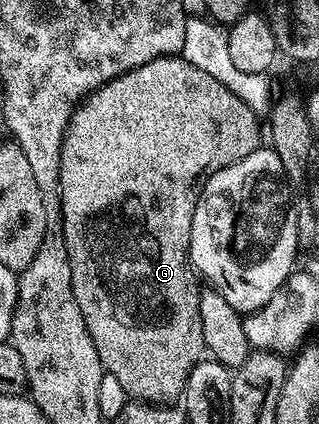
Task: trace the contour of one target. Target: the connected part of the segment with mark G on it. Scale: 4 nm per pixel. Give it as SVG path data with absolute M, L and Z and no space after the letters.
M181 57L153 59L136 69L124 72L110 79L103 87L90 92L70 112L70 123L62 137L60 152L60 169L58 173L58 203L62 206L62 228L60 234L66 246L68 265L72 269L72 289L76 297L76 305L80 305L80 313L84 313L84 325L96 345L96 353L100 357L103 368L116 377L134 401L145 401L155 405L174 401L186 390L186 378L190 370L204 355L204 337L200 329L200 297L202 291L198 283L200 279L190 265L190 230L192 217L196 213L198 199L202 195L204 185L217 171L248 157L253 151L259 150L264 143L264 131L258 128L259 116L244 103L234 92L230 92L224 84L209 76L208 73L188 64Z

